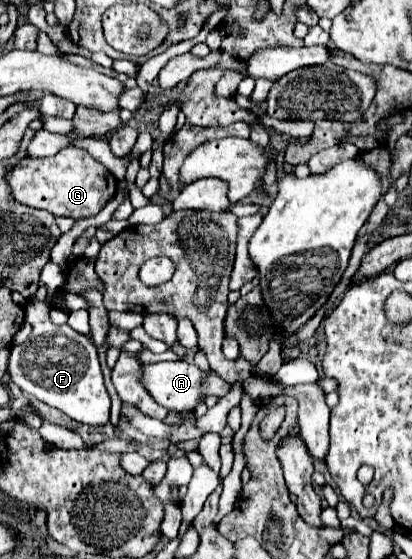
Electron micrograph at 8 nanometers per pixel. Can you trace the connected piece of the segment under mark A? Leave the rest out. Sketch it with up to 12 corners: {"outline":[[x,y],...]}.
{"outline":[[188,361],[142,365],[156,403],[194,411],[198,397],[224,397],[230,385]]}

